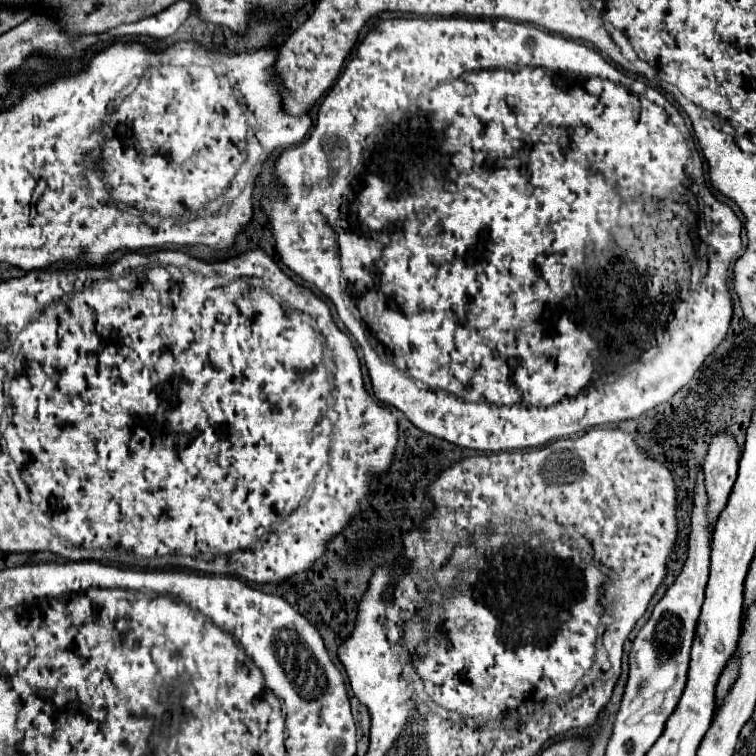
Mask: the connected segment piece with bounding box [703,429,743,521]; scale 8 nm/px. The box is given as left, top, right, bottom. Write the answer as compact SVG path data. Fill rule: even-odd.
M721 429L717 437L713 437L713 445L709 445L709 453L703 463L705 485L709 495L709 511L715 521L721 509L727 505L727 497L737 479L739 459L743 447L737 445L737 439L727 429Z

